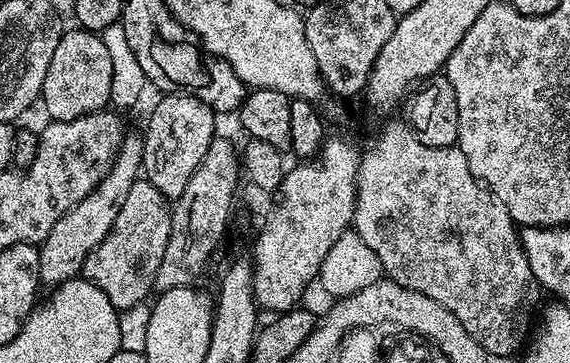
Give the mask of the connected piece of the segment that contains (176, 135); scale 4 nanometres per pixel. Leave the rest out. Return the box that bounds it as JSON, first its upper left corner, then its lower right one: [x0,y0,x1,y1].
[142,92,218,200]

